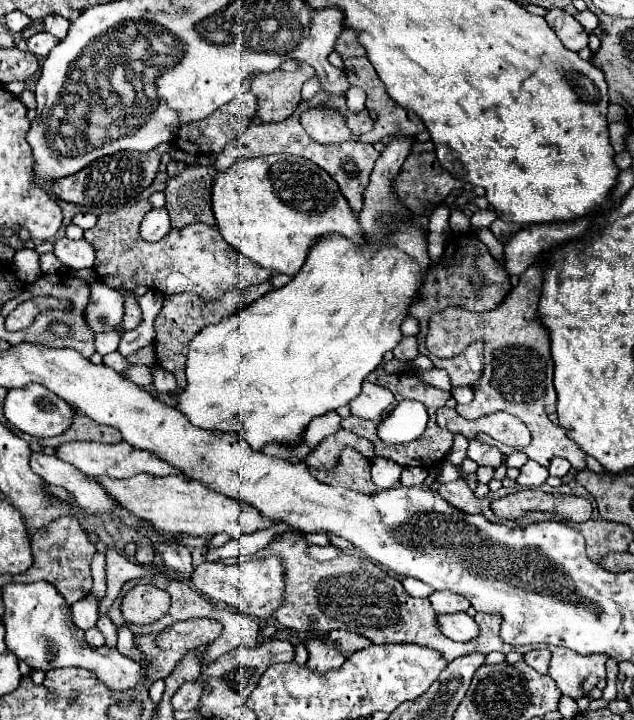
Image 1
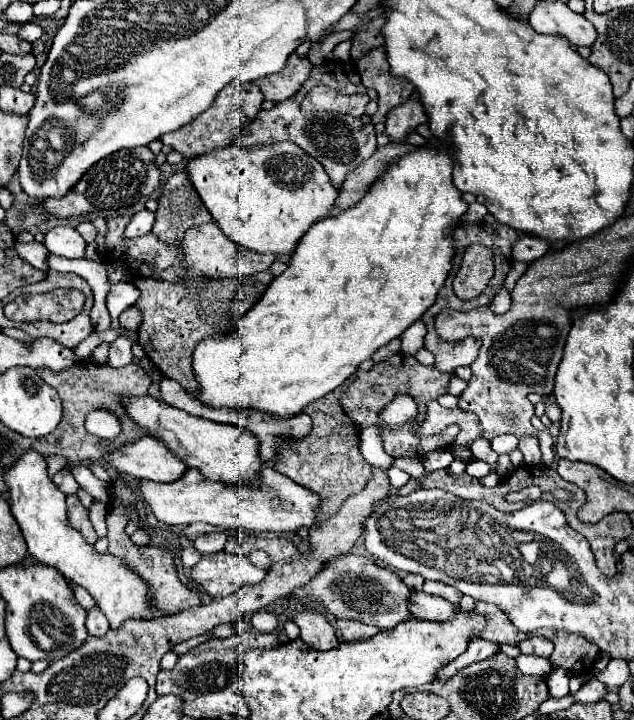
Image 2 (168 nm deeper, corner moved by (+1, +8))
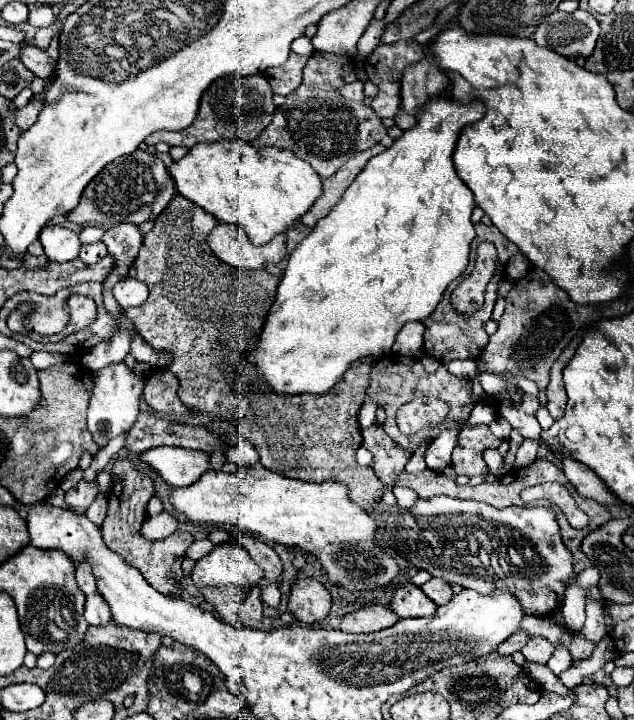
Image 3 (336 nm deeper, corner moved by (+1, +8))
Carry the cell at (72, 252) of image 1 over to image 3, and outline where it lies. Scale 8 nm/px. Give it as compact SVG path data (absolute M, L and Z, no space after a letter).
M60 225L44 227L40 233L40 243L44 245L44 253L48 255L48 259L56 263L76 259L82 245L78 239L78 233Z

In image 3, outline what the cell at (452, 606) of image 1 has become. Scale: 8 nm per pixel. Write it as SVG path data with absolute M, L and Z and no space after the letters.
M430 579L424 583L422 591L436 603L436 605L446 605L450 599L452 599L452 587L442 581L442 579Z

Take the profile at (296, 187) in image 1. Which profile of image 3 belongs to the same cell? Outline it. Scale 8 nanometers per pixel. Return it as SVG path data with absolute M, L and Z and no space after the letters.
M248 141L198 143L186 157L172 163L170 175L184 197L214 215L220 223L242 227L254 245L266 245L276 235L286 235L322 195L322 179L310 163L288 149L256 149Z

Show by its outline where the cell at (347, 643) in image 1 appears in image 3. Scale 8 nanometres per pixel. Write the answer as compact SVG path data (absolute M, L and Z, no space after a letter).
M370 605L344 615L340 629L346 633L374 633L392 627L396 621L398 615L390 607Z

